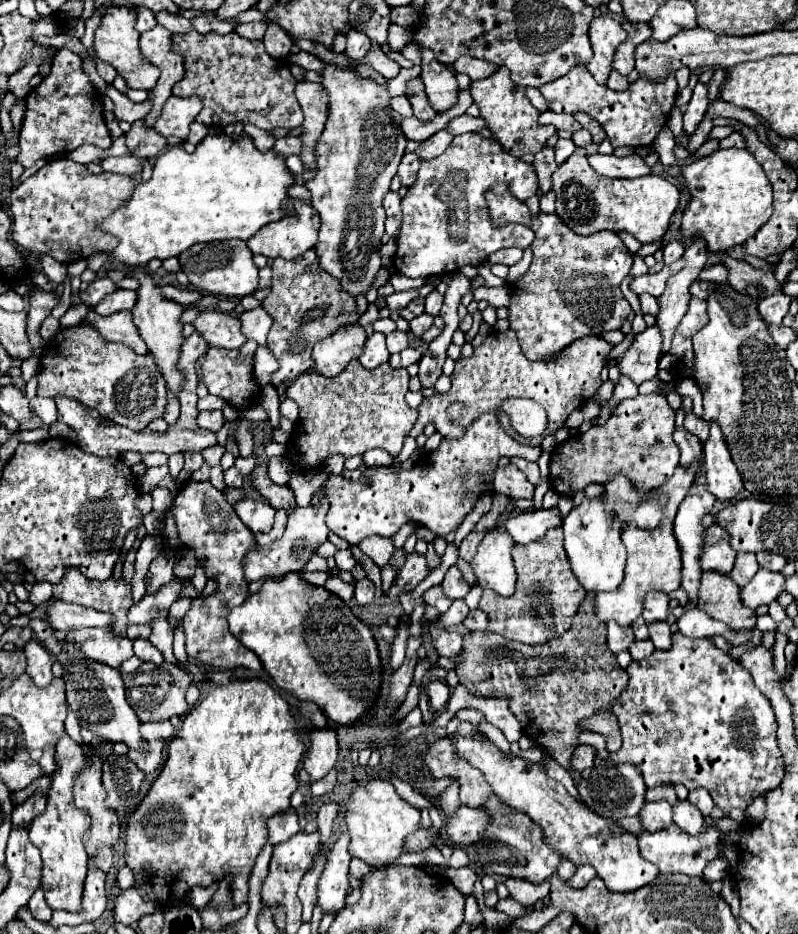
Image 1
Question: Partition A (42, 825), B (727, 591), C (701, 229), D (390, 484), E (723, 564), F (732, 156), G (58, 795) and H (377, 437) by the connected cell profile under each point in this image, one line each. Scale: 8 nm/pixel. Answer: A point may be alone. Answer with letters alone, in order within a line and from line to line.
A G
B
C F
D
E
H

